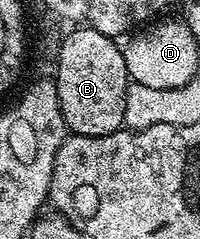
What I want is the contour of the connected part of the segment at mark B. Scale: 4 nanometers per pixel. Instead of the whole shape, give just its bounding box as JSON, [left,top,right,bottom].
[54,26,130,136]

